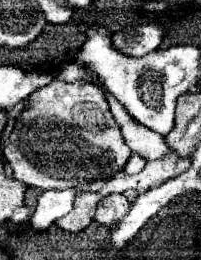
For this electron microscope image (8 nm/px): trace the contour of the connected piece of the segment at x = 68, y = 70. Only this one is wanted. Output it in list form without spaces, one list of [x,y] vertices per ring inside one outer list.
[[[75,62],[65,64],[65,66],[59,70],[57,78],[59,78],[59,80],[65,80],[65,82],[73,82],[73,80],[91,80],[91,82],[99,82],[97,76],[85,72],[83,66],[79,66],[79,64],[75,64]]]

